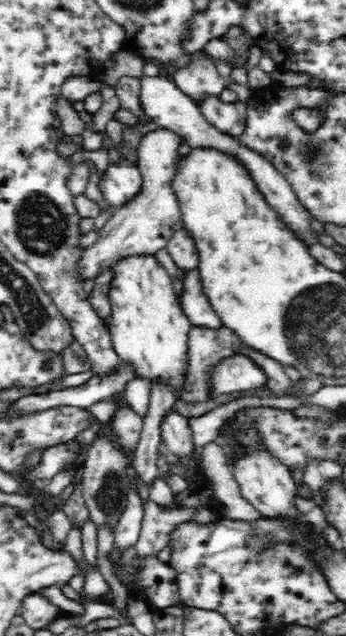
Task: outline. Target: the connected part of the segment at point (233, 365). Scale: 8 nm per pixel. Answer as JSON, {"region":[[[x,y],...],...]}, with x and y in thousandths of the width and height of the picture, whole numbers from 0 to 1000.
{"region":[[[697,555],[633,566],[610,586],[610,626],[679,615],[749,612],[775,601],[772,586],[720,558]]]}

